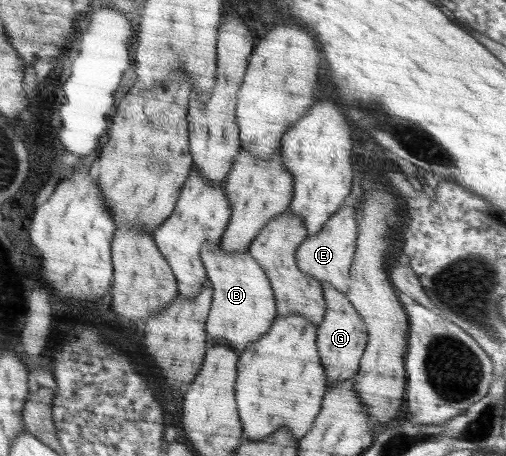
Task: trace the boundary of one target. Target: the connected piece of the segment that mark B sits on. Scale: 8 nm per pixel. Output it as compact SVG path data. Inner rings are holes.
M220 246L214 251L204 247L201 259L213 292L205 326L209 336L208 344L220 343L222 339L240 355L247 349L248 343L258 340L270 329L272 321L277 317L272 285L249 249L228 252Z

